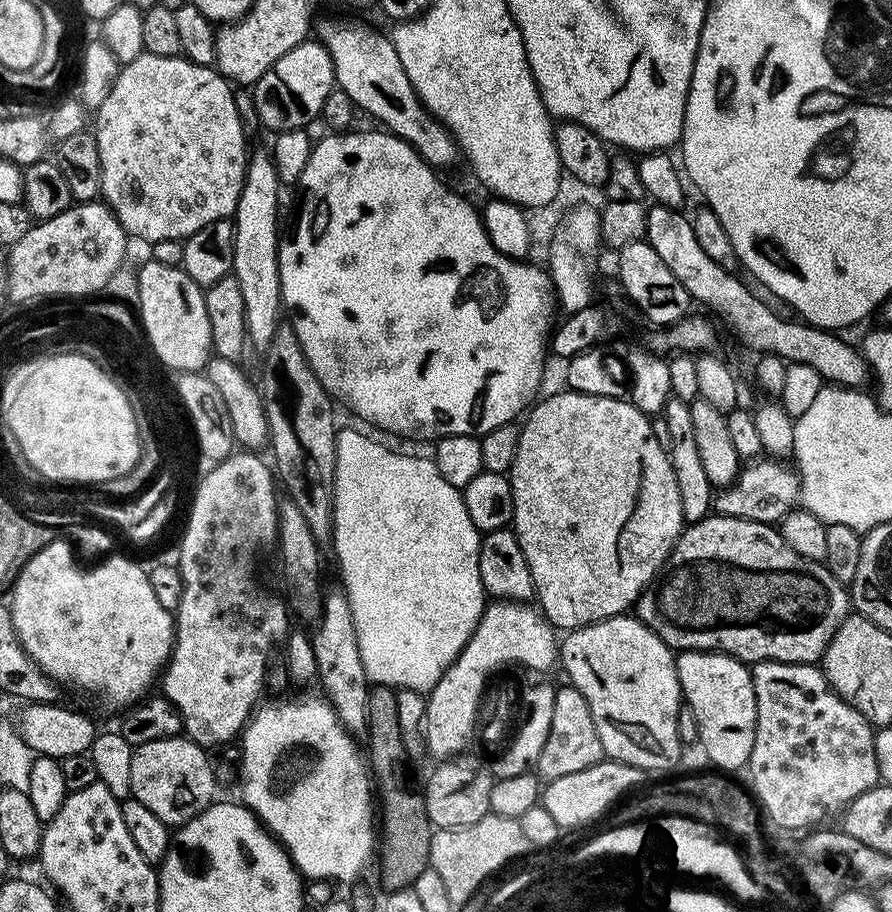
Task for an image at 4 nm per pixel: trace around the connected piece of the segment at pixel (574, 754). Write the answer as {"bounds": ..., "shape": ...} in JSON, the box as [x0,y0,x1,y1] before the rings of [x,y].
{"bounds":[535,687,606,782],"shape":[[[557,687],[554,712],[550,718],[550,732],[546,738],[546,746],[542,746],[542,754],[535,766],[539,779],[547,782],[566,778],[566,774],[578,774],[580,770],[586,770],[600,763],[605,756],[606,753],[586,698],[577,688]]]}

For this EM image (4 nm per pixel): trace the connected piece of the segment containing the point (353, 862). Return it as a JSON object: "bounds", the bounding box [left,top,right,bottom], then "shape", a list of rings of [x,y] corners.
{"bounds":[240,695,378,881],"shape":[[[323,695],[304,696],[301,700],[272,700],[269,704],[261,703],[259,707],[251,713],[248,721],[243,726],[240,742],[240,796],[243,807],[247,808],[261,825],[282,845],[288,857],[296,866],[296,871],[301,877],[309,881],[329,881],[336,880],[356,880],[360,876],[360,871],[368,864],[368,859],[373,859],[374,849],[378,844],[377,833],[372,833],[372,812],[374,816],[374,788],[368,785],[368,772],[364,769],[364,764],[360,761],[360,754],[356,750],[357,744],[353,737],[340,725],[336,718],[336,711]]]}

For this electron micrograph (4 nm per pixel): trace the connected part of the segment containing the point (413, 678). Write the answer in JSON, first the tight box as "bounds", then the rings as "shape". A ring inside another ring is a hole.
{"bounds":[332,427,486,694],"shape":[[[341,427],[336,434],[336,493],[332,515],[332,548],[340,563],[340,576],[344,579],[342,591],[348,598],[350,614],[354,614],[354,634],[358,638],[358,654],[362,654],[362,666],[369,681],[376,686],[393,690],[408,688],[411,692],[427,694],[442,678],[442,674],[458,658],[468,644],[472,632],[484,615],[486,593],[480,581],[480,541],[482,534],[470,522],[470,514],[464,505],[461,489],[450,486],[442,474],[438,474],[435,459],[424,456],[403,456],[376,440],[371,440],[356,428]]]}

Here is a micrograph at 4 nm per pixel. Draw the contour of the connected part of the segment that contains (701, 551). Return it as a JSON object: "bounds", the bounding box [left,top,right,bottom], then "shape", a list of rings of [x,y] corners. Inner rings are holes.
{"bounds":[666,514,828,580],"shape":[[[709,514],[696,524],[688,524],[684,531],[680,533],[680,537],[676,539],[676,545],[673,546],[672,553],[669,554],[666,562],[674,562],[674,560],[682,562],[684,558],[718,558],[718,556],[728,558],[728,560],[738,562],[738,564],[744,564],[744,566],[754,566],[754,568],[798,568],[798,570],[808,570],[808,572],[814,572],[814,576],[818,576],[820,580],[822,580],[822,572],[825,572],[828,568],[824,563],[819,564],[818,562],[810,562],[810,566],[808,566],[808,560],[794,554],[794,550],[790,550],[790,546],[786,546],[782,534],[773,525],[719,514]]]}

